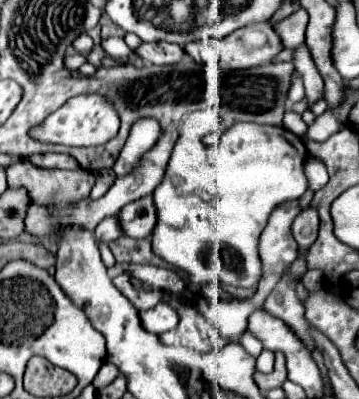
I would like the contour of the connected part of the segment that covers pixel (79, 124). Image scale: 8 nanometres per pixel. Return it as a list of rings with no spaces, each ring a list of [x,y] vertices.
[[[91,94],[91,96],[77,96],[71,98],[65,106],[61,106],[57,112],[47,116],[39,126],[33,126],[29,130],[29,136],[35,140],[47,142],[47,144],[63,144],[63,146],[99,146],[115,138],[119,132],[119,116],[115,108],[105,100],[103,96]]]

